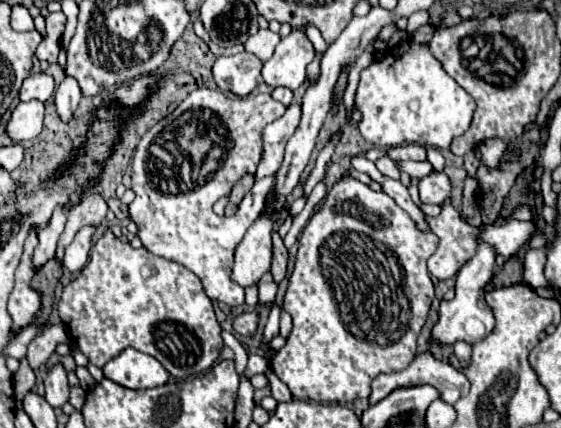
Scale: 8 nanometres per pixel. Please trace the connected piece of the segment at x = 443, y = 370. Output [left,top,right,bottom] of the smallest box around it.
[370,354,468,404]

